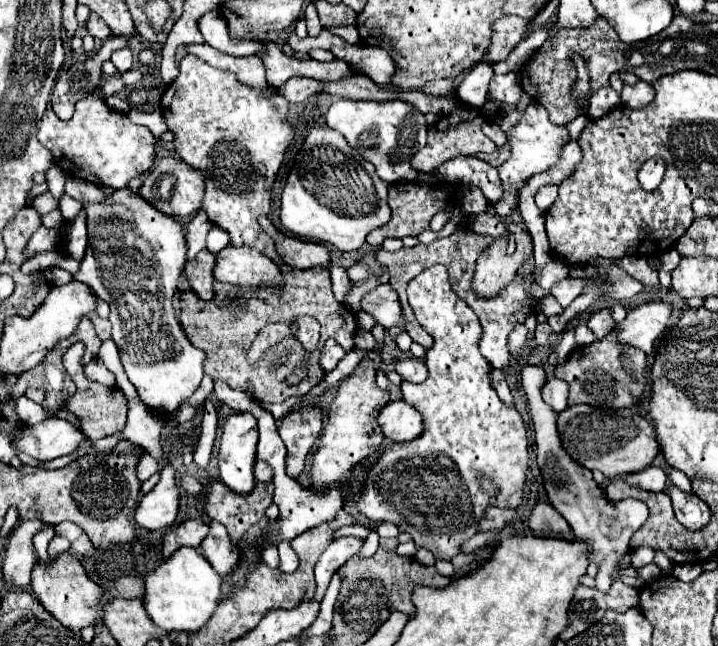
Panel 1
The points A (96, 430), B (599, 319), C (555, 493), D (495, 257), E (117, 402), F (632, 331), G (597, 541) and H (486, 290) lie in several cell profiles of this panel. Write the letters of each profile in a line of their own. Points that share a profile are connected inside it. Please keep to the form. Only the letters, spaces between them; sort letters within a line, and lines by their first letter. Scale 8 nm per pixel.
A E
B
C G
D H
F

